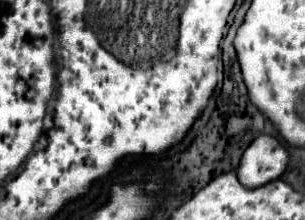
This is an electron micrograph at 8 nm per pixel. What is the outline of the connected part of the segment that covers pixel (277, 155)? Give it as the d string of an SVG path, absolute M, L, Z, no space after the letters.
M259 136L243 152L235 174L241 184L255 188L279 178L287 168L287 162L287 148L277 138Z

